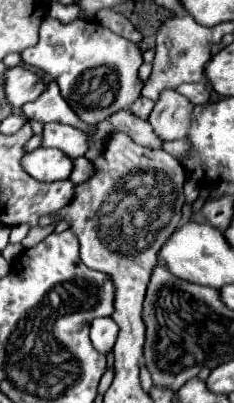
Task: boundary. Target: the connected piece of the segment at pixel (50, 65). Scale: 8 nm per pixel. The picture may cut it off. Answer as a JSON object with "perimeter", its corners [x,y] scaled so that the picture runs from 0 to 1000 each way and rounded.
{"perimeter":[[[197,42],[171,67],[171,102],[111,122],[94,146],[111,161],[231,196],[316,280],[385,310],[462,295],[513,270],[547,270],[607,226],[607,201],[590,191],[590,171],[615,156],[598,117],[427,57],[385,57],[368,47],[256,57],[248,47]]]}

